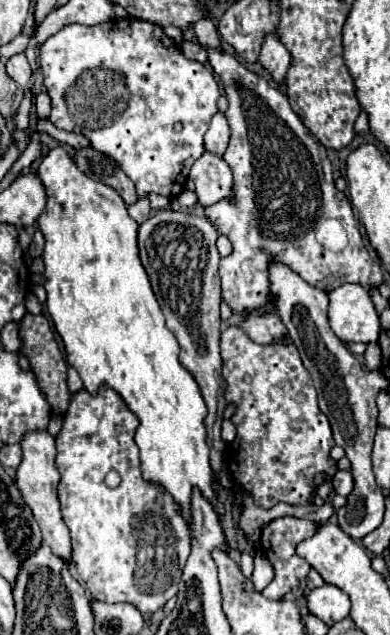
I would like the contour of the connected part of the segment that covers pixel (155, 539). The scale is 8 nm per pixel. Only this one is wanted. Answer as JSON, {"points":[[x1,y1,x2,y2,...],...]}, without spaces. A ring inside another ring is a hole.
{"points":[[103,384,97,394,89,394,85,388,73,392,69,408,63,416,61,432,57,436,55,466,61,474,57,490,63,520,71,530,71,558,93,598,107,604,131,602,139,612,153,614,155,610,165,606,171,596,177,594,179,576,189,556,191,532,187,520,181,516,181,506,173,500,173,496,157,482,149,482,141,476,139,448,133,440,137,426,139,418,127,408,123,398,113,388],[107,470,119,472,121,484,117,488,109,488,105,484],[137,542,139,546,147,546,145,572,137,570]]}

